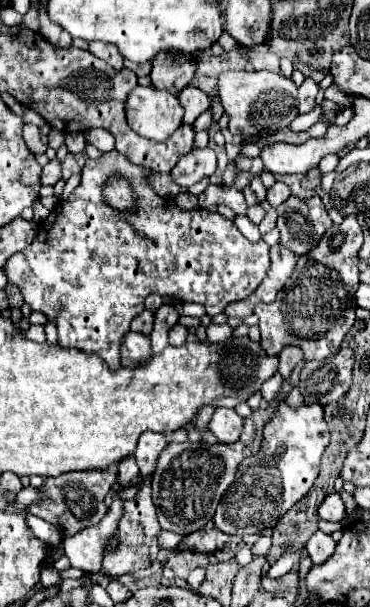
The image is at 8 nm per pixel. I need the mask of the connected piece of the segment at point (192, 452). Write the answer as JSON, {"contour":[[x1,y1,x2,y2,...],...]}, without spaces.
{"contour":[[304,360,298,362,298,366,290,372,288,378,282,380,282,388,274,402,268,404,266,410,256,410,252,416,244,418,244,430,238,442,234,444,206,444,206,442,168,442,168,446,162,450,158,458,156,472,152,474,152,502,158,512,158,522,162,530,178,532,178,534,190,534,200,528,204,528,216,512,218,502,222,500,224,492,232,486,236,480,236,472,240,462,250,456,252,452,258,452,262,446,262,432,266,422,274,416,274,406,286,400,292,388,298,386,300,370,304,366]]}

